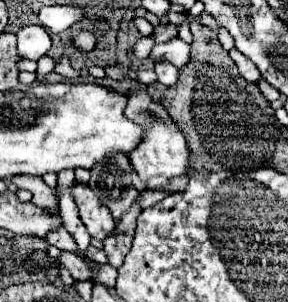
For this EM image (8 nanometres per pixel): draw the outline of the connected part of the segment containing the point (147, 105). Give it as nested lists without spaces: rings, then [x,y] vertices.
[[[127,91],[127,107],[125,117],[137,125],[143,127],[143,137],[139,145],[129,153],[131,165],[137,171],[137,175],[153,189],[169,183],[173,177],[179,177],[187,171],[189,163],[189,149],[185,143],[183,133],[177,129],[177,125],[171,121],[167,111],[155,103],[145,91]]]

